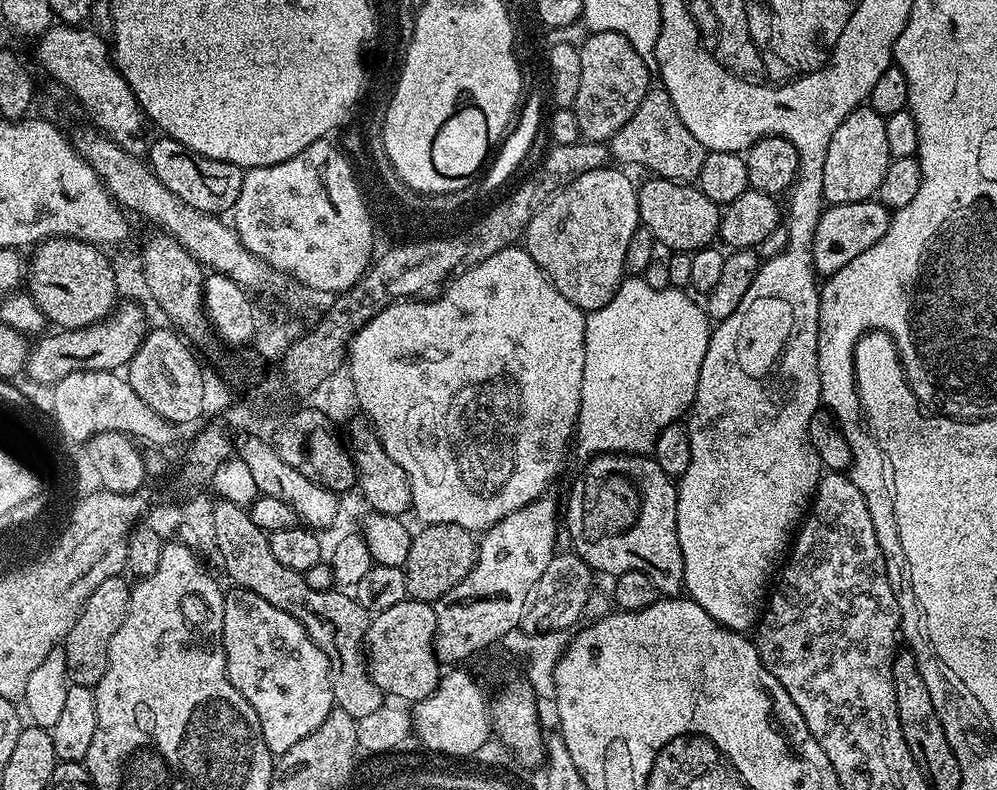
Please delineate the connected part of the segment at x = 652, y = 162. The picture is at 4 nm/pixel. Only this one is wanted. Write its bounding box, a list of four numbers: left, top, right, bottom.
[610,87,706,184]

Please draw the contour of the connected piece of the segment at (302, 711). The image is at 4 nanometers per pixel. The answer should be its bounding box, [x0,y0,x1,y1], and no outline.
[224,587,332,754]

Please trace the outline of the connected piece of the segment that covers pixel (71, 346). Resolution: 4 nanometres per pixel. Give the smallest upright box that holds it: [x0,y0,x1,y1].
[24,302,149,386]

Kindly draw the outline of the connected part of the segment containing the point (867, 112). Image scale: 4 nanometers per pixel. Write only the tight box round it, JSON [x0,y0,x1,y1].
[822,106,891,205]

